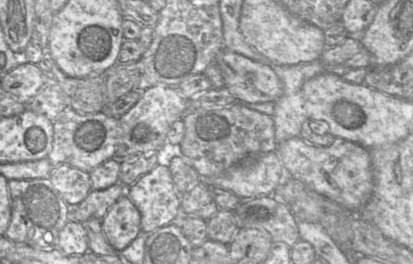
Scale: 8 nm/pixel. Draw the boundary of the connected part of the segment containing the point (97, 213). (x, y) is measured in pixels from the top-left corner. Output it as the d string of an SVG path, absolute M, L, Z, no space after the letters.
M116 183L104 190L91 190L76 206L70 206L69 220L84 223L90 219L102 219L108 209L122 196L129 186Z

